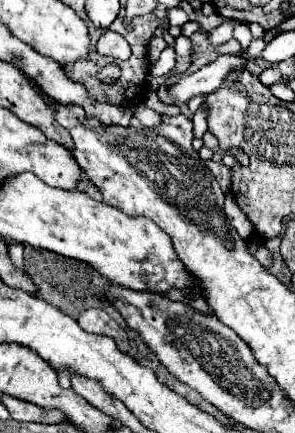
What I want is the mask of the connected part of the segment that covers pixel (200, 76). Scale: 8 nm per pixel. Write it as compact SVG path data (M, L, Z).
M240 53L220 55L214 63L198 69L196 73L182 75L176 87L170 87L170 97L174 97L176 103L188 103L196 95L214 93L224 83L224 77L238 69L246 69L246 59Z

